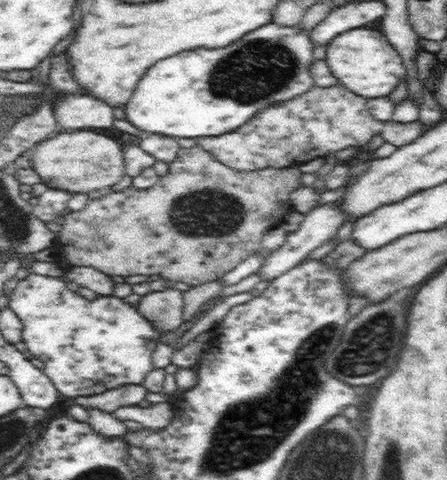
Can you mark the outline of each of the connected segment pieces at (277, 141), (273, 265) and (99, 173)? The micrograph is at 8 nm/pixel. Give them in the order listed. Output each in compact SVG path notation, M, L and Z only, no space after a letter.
M314 85L306 92L284 102L272 102L250 120L238 126L236 132L194 139L200 147L228 168L240 172L258 171L262 168L286 168L314 158L334 155L341 150L365 149L374 136L381 136L386 143L402 147L414 142L422 133L421 121L380 121L368 110L367 99L343 85L320 87Z
M337 202L319 206L308 211L304 214L304 219L300 222L298 228L289 232L285 237L284 243L265 258L262 267L258 271L260 279L275 279L277 276L283 275L287 270L290 270L290 268L294 268L300 264L300 260L302 260L306 254L327 242L344 220L346 220L346 218L339 212Z
M94 130L60 131L41 140L33 148L28 156L29 168L38 174L40 182L52 189L95 196L108 191L125 174L120 144L106 134L94 134Z

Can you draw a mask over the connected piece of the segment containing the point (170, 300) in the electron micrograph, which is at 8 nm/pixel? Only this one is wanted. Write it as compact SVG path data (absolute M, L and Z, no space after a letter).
M175 289L140 296L135 308L160 332L178 328L182 316L182 293Z

